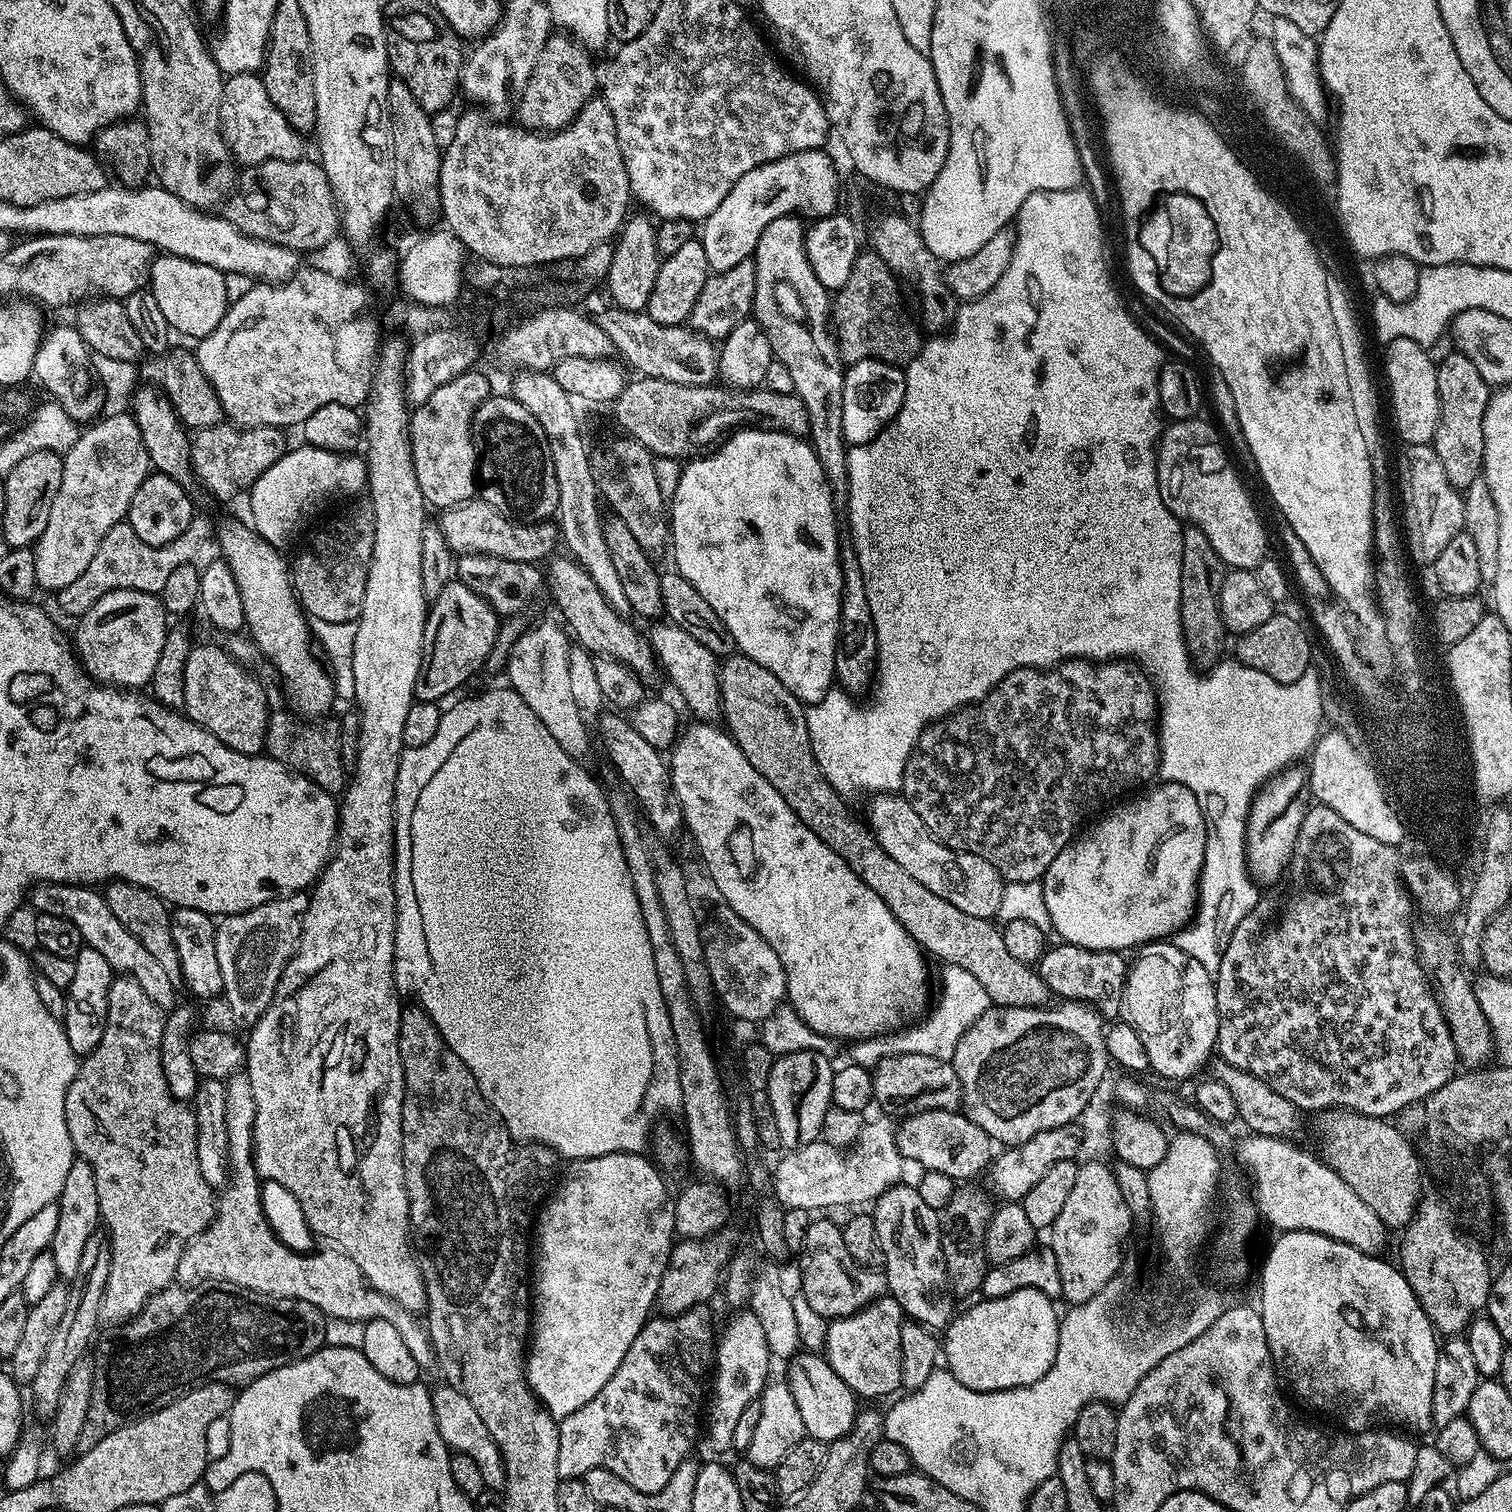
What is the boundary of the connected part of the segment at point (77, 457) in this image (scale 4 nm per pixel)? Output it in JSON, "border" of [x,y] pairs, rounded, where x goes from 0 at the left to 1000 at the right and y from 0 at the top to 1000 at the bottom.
{"border":[[[85,274],[64,277],[52,286],[51,292],[42,302],[41,321],[38,321],[36,335],[33,335],[30,351],[22,360],[24,386],[32,393],[46,388],[46,385],[60,374],[60,369],[62,369],[67,356],[84,342],[91,321],[99,314],[94,287]]]}

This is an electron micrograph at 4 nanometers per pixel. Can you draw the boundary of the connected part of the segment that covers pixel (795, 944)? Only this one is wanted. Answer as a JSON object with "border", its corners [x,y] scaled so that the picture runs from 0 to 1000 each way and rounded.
{"border":[[[458,478],[453,484],[452,482],[443,495],[443,510],[446,531],[452,538],[454,550],[458,550],[458,553],[460,555],[461,560],[463,560],[463,566],[466,568],[466,573],[468,573],[468,579],[471,581],[472,586],[476,589],[477,594],[476,595],[479,599],[485,601],[514,630],[519,642],[521,663],[536,681],[553,689],[555,689],[554,688],[567,689],[573,686],[581,686],[583,684],[595,681],[597,677],[595,674],[597,673],[598,669],[603,668],[603,663],[606,661],[606,656],[610,655],[611,650],[614,648],[614,640],[611,638],[612,630],[597,614],[597,610],[589,603],[587,597],[578,589],[574,587],[573,583],[546,557],[542,556],[538,549],[534,548],[526,540],[525,536],[522,536],[522,533],[520,533],[517,525],[515,525],[515,522],[512,522],[512,520],[509,520],[509,517],[507,517],[507,515],[504,515],[504,512],[501,512],[501,509],[499,509],[499,507],[496,507],[493,499],[491,499],[491,496],[487,493],[487,490],[484,489],[483,486],[478,481],[476,481],[477,482],[474,481],[476,480],[471,478]]]}

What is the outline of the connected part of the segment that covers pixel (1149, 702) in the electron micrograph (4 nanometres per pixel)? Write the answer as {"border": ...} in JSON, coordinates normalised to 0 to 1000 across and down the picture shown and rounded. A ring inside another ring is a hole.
{"border":[[[708,435],[695,443],[683,441],[672,442],[670,444],[665,446],[661,449],[661,454],[657,454],[653,460],[649,461],[645,466],[639,466],[637,468],[632,469],[629,474],[625,474],[623,478],[617,478],[612,481],[611,485],[608,486],[608,491],[606,497],[602,499],[602,501],[598,507],[598,521],[597,522],[598,528],[602,530],[602,533],[604,533],[607,541],[610,541],[610,544],[614,550],[620,556],[623,556],[625,560],[629,561],[630,563],[640,565],[640,566],[649,566],[650,569],[655,570],[661,576],[661,579],[664,580],[665,583],[671,584],[687,583],[691,575],[694,573],[694,570],[697,570],[697,567],[700,567],[700,565],[709,556],[710,546],[716,544],[718,541],[722,540],[724,538],[722,536],[729,529],[733,529],[735,526],[741,526],[743,524],[750,521],[751,518],[765,513],[767,504],[766,484],[763,479],[761,481],[759,478],[761,476],[763,478],[766,474],[766,458],[761,449],[760,445],[757,442],[754,440],[745,442],[743,439],[745,438],[720,438],[717,435]],[[716,460],[723,466],[723,468],[720,471],[720,476],[709,477],[708,472],[703,472],[702,470],[706,466],[709,468],[713,468]]]}

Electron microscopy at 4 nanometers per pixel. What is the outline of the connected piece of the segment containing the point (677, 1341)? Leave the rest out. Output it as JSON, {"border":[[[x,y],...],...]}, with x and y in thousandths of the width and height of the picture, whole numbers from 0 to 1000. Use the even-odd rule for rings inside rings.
{"border":[[[461,864],[448,870],[437,870],[436,871],[437,873],[434,873],[435,872],[429,872],[425,880],[422,882],[422,885],[419,885],[417,893],[414,893],[414,898],[411,898],[409,906],[406,906],[403,914],[401,914],[401,917],[398,917],[398,919],[396,919],[396,922],[393,922],[393,925],[390,925],[390,927],[388,927],[388,930],[380,933],[380,935],[372,937],[370,940],[369,975],[371,979],[380,979],[385,978],[390,972],[400,971],[401,972],[403,972],[403,975],[409,975],[409,978],[411,978],[411,980],[419,983],[419,985],[422,985],[423,987],[437,987],[440,983],[440,980],[443,980],[446,972],[448,972],[448,970],[452,966],[456,965],[457,960],[455,960],[457,959],[458,954],[460,952],[460,936],[463,934],[463,909],[465,909],[466,904],[468,902],[469,904],[470,897],[472,894],[471,870],[467,866],[468,864]]]}

